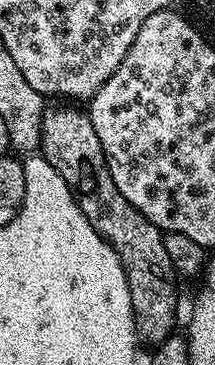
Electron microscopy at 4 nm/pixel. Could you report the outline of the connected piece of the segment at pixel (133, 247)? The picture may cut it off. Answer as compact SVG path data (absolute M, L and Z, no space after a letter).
M49 107L45 111L42 118L39 155L44 156L46 162L50 162L50 166L54 166L58 170L58 174L62 174L62 178L72 188L82 214L86 214L86 218L94 226L94 230L98 230L101 238L107 240L109 246L118 254L118 258L126 270L126 282L130 286L130 302L136 319L137 337L143 343L145 340L149 346L161 344L167 336L173 335L175 329L172 327L176 324L176 280L178 281L176 267L172 265L172 259L166 254L163 246L165 233L154 227L138 210L134 210L134 206L130 206L130 202L126 202L126 198L122 198L118 186L114 186L114 178L110 174L102 150L102 142L98 142L98 134L94 134L94 126L90 122L87 111L80 109L79 112L76 109L79 107L68 107L72 108Z

